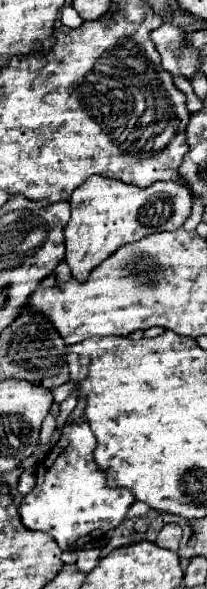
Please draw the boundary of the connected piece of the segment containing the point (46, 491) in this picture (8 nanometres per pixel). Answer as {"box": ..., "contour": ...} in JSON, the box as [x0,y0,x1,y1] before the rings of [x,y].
{"box":[18,417,136,551],"contour":[[[80,417],[64,425],[56,447],[52,447],[48,457],[36,465],[34,489],[24,495],[18,507],[24,527],[52,535],[62,551],[82,549],[84,545],[104,537],[106,531],[116,529],[126,519],[130,505],[136,501],[130,489],[108,485],[106,473],[94,461],[96,437],[84,419],[86,417]]]}

